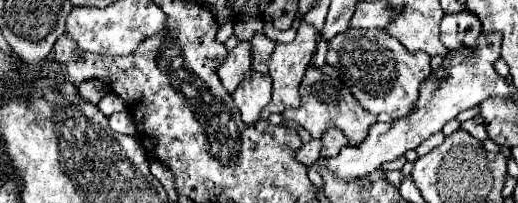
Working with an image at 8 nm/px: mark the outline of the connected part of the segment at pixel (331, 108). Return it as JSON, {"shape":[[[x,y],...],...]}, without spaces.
{"shape":[[[313,65],[307,67],[305,79],[301,83],[301,105],[297,109],[287,109],[283,113],[283,117],[291,119],[291,121],[297,121],[315,139],[321,139],[321,135],[325,133],[327,127],[339,127],[347,135],[349,145],[353,145],[353,147],[363,143],[363,139],[367,137],[367,131],[371,129],[371,125],[377,123],[377,117],[371,115],[369,111],[365,111],[341,81],[337,81],[329,75],[323,75]]]}

